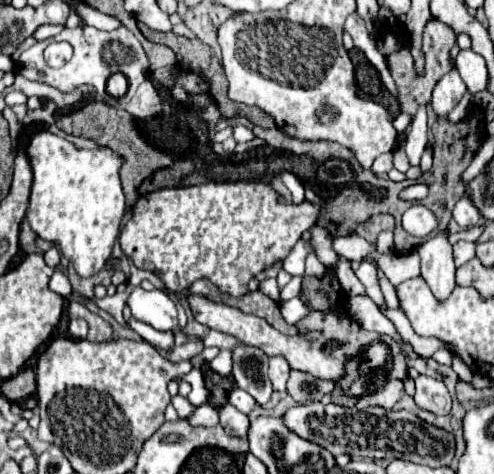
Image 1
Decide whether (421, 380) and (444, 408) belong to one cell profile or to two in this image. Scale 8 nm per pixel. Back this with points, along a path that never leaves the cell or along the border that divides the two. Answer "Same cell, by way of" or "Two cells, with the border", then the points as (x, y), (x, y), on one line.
Same cell, by way of (444, 395)

